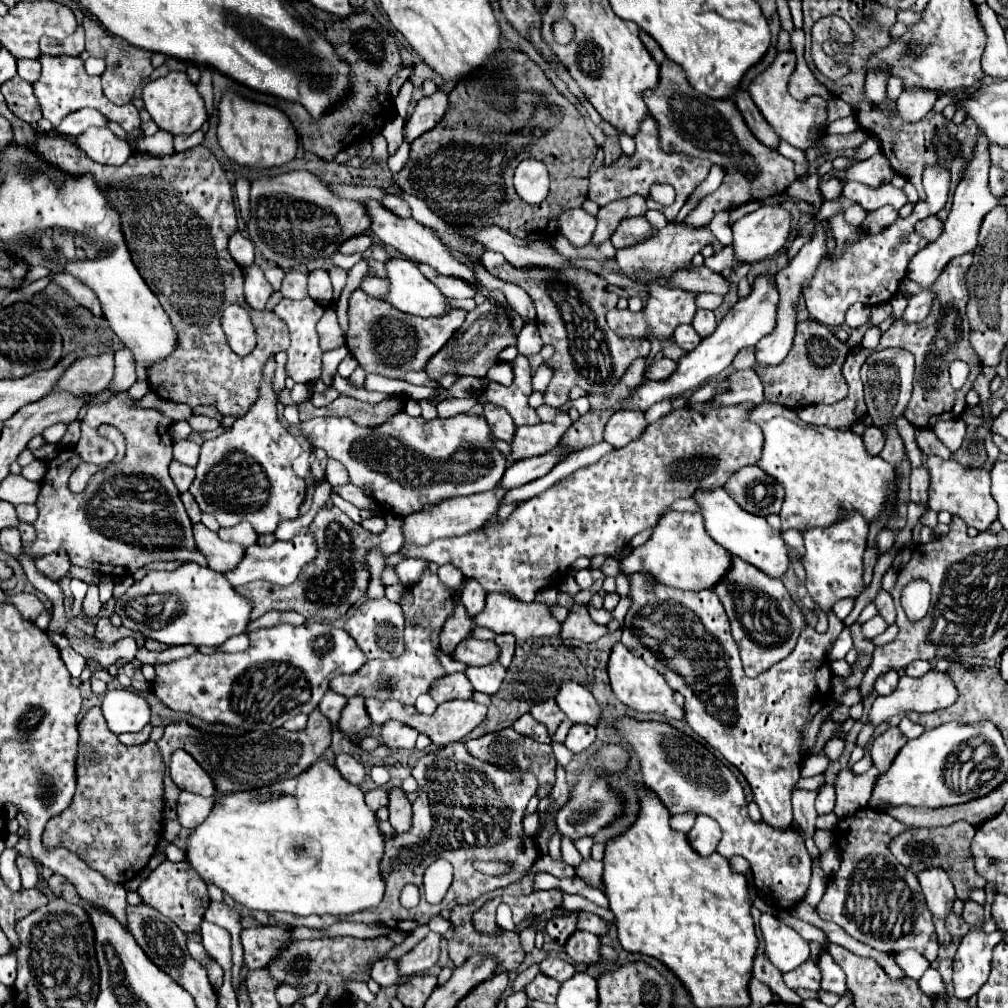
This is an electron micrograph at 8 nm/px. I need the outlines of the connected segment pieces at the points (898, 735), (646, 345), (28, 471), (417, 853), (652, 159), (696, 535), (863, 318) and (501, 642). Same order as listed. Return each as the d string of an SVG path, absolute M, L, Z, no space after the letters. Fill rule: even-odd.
M890 726L884 734L876 736L874 742L872 742L872 760L876 764L876 768L882 772L882 770L888 770L890 762L894 760L894 756L898 754L898 750L906 744L906 736L898 730L898 726Z
M484 252L480 262L486 270L504 280L524 288L536 306L536 326L540 330L542 342L556 348L548 364L554 366L554 376L546 388L544 402L548 406L560 408L568 402L568 392L572 386L580 386L586 394L606 394L620 376L628 370L630 362L638 356L650 354L650 342L638 338L620 338L606 324L606 312L616 306L618 294L610 290L608 282L588 270L568 268L566 272L550 268L514 268L502 254Z
M36 460L36 462L28 464L26 468L22 468L22 474L28 476L28 480L40 482L40 478L44 476L44 462L42 462L42 460Z
M456 742L450 746L444 746L438 752L426 754L424 758L418 760L418 764L412 768L412 776L418 782L418 798L414 802L414 810L412 810L412 826L408 832L404 834L394 834L388 836L384 834L384 856L380 860L380 876L386 884L386 894L384 900L380 902L378 908L368 908L364 912L356 912L352 916L342 916L342 918L326 918L326 916L296 916L296 914L284 914L284 912L272 912L272 918L278 924L288 924L288 926L306 926L306 928L328 928L334 922L360 922L360 924L384 924L388 928L400 930L400 932L412 932L414 928L426 924L430 920L430 916L440 914L444 908L454 908L456 904L470 904L474 902L478 896L494 890L494 888L504 888L516 880L520 880L524 876L524 872L536 862L539 854L526 854L526 838L534 836L526 836L522 832L522 814L526 810L528 800L534 796L536 792L536 778L532 774L518 774L518 772L510 772L510 770L500 770L492 764L484 764L476 758L472 758L466 750L464 744ZM436 858L446 858L452 866L454 866L454 880L444 896L444 900L440 904L428 904L424 900L424 896L420 898L420 906L406 910L400 908L398 896L404 888L406 882L414 882L422 892L422 874L424 870L436 860ZM480 860L480 862L500 862L500 860L508 860L510 862L510 872L504 876L486 876L478 870L472 868L472 862Z
M652 116L642 118L640 128L638 128L634 140L636 140L636 152L632 156L622 154L610 166L600 166L598 170L590 172L590 192L588 192L588 198L592 202L596 202L598 206L606 206L606 204L610 204L614 200L622 200L622 198L628 198L632 194L640 194L640 196L644 196L648 200L648 208L654 208L654 210L664 212L666 220L672 222L678 216L680 208L690 198L690 194L694 192L694 188L708 176L712 162L708 162L708 160L706 162L692 160L690 156L676 154L676 152L666 154L660 148L660 126L658 126L658 122ZM654 182L666 182L666 184L672 184L674 186L676 200L674 200L672 206L660 206L658 202L654 202L654 200L648 198L650 186Z
M668 510L652 530L652 536L646 544L634 548L624 560L617 561L608 558L602 564L602 572L606 576L616 576L618 572L634 574L634 572L648 572L660 584L682 588L682 590L704 590L714 586L730 566L730 554L718 544L704 530L704 520L698 512L674 512Z
M854 304L848 308L846 312L846 326L850 328L858 328L858 326L864 326L868 322L868 316L870 316L870 308L866 306L860 306L860 304Z
M498 634L498 636L494 638L494 642L496 642L496 646L500 648L500 656L498 656L500 664L502 664L504 668L508 668L510 662L512 662L512 656L514 656L516 638L514 638L512 634Z

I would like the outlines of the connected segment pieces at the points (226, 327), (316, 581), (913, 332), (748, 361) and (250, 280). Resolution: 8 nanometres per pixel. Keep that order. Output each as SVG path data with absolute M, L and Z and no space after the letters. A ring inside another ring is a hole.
M232 304L226 308L226 312L222 316L222 330L228 338L230 348L236 354L244 356L255 348L257 338L254 336L254 326L250 322L248 310L244 310L242 306Z
M322 508L322 510L318 510L316 518L308 526L310 534L314 534L314 538L316 538L318 554L316 554L314 562L308 562L302 568L296 582L292 582L290 586L278 586L278 584L270 584L266 580L254 580L250 584L238 586L236 592L250 600L252 620L260 618L262 614L266 614L270 610L294 610L294 612L302 614L306 620L336 622L336 620L344 618L346 612L366 594L368 580L370 580L370 572L368 572L368 564L366 564L368 552L378 546L382 550L382 556L388 558L390 554L400 550L400 542L402 542L400 522L402 522L402 518L388 514L386 530L380 534L372 534L372 532L364 530L360 524L352 522L342 510Z
M972 254L952 258L948 262L948 266L936 278L936 282L928 288L922 288L918 282L914 282L910 278L904 278L902 284L904 284L906 294L918 294L922 290L928 290L928 292L934 294L930 314L924 318L924 322L918 322L918 324L904 324L904 322L898 320L882 334L880 344L886 344L886 348L888 346L904 348L904 350L912 352L914 358L916 358L914 392L912 392L910 404L908 404L906 414L904 414L906 420L914 428L934 428L938 422L950 420L956 400L958 400L958 404L966 404L966 400L964 400L966 392L972 388L972 382L976 380L976 376L982 370L982 362L968 342L968 336L970 336L968 318L966 318L968 292L966 292L966 286L964 286L964 274L966 274L970 264L972 264ZM952 360L966 360L968 366L970 366L970 378L968 378L966 386L960 388L960 390L954 390L950 386L948 366L952 364Z
M754 346L746 348L746 350L740 350L732 362L734 370L742 370L742 368L752 368L756 364L756 352L754 352Z
M252 262L242 268L244 272L244 296L248 306L255 310L264 310L268 298L273 292L272 286L264 276L264 270Z

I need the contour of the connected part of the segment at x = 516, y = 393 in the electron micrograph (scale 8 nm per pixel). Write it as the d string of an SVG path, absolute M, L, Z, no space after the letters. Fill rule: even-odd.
M520 354L510 364L514 368L514 382L510 386L502 386L498 382L488 380L482 388L482 400L506 408L516 426L538 424L540 418L536 410L528 404L528 398L532 394L532 374L528 358Z

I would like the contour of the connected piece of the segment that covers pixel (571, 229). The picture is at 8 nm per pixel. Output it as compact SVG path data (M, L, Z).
M584 208L566 210L558 218L558 232L572 246L586 246L592 240L594 228L596 228L596 218L588 214Z

